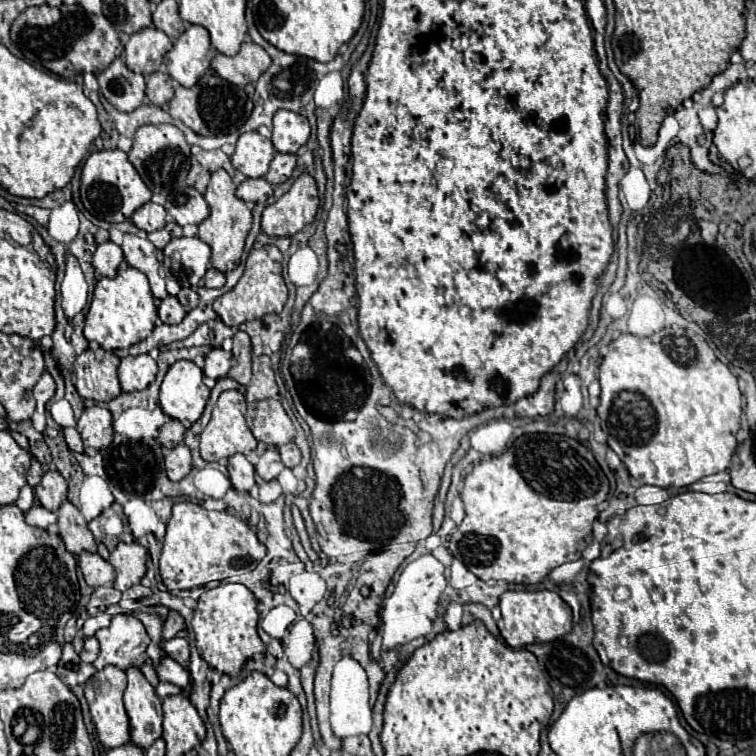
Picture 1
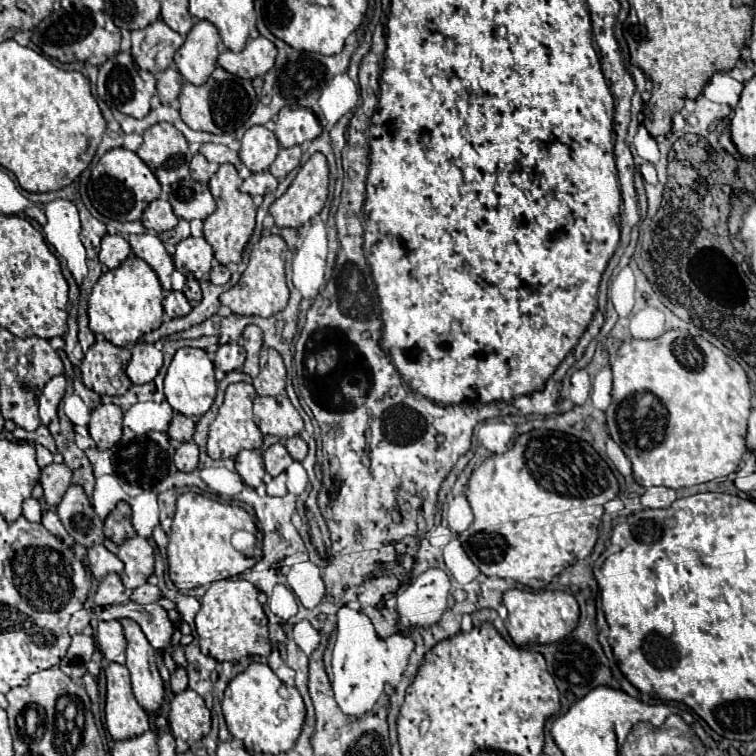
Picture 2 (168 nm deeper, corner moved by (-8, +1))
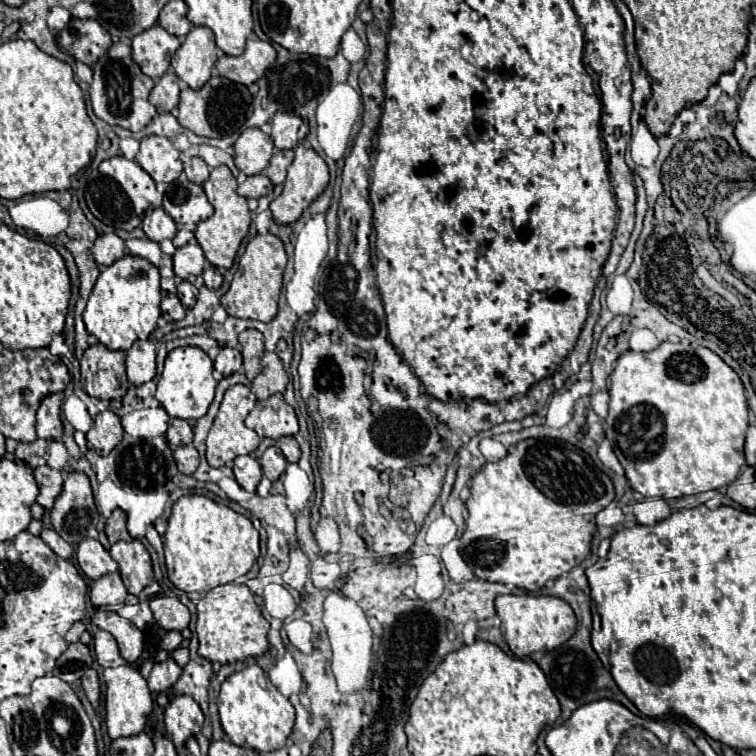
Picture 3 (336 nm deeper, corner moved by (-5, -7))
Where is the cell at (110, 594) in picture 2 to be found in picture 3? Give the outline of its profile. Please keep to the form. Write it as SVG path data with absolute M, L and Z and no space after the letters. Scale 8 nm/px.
M107 573L91 583L91 603L95 607L107 607L107 605L119 605L127 597L127 587L121 581L121 575Z

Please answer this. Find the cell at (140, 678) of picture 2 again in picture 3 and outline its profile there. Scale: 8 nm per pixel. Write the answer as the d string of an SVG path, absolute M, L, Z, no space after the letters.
M97 609L97 613L91 619L99 629L109 631L119 645L121 655L129 661L135 663L143 651L145 645L145 635L141 629L137 629L131 621L119 617L115 611L107 611L107 609Z

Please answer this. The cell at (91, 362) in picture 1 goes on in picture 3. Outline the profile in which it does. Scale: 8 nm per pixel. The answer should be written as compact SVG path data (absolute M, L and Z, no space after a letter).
M103 343L91 345L81 359L81 383L91 397L121 399L129 389L125 351L111 351Z

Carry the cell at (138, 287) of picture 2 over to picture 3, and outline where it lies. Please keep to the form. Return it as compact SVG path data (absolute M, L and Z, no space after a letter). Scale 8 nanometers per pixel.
M125 255L113 265L105 267L83 311L87 331L113 351L127 351L135 339L147 339L155 331L157 319L161 315L159 277L159 269L151 261L135 255Z

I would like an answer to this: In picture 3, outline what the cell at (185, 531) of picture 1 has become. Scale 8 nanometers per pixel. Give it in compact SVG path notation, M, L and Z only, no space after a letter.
M183 495L173 503L163 543L169 579L187 593L211 591L217 585L231 583L247 575L259 557L259 533L253 523L205 495Z

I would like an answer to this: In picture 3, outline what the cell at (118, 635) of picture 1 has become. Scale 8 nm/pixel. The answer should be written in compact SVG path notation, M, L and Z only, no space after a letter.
M97 629L93 635L93 647L95 647L95 655L101 667L119 667L125 663L125 659L119 653L117 641L113 639L111 633Z

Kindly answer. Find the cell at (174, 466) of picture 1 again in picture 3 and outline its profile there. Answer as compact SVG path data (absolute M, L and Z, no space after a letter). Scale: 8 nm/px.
M183 445L183 447L177 447L173 451L175 455L175 463L179 467L181 473L187 473L187 475L193 475L195 469L199 467L199 453L193 445Z

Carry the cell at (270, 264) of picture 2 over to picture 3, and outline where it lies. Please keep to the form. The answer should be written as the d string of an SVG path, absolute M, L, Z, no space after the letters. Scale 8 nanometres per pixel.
M273 233L257 235L247 243L243 257L239 259L239 267L231 281L229 291L221 297L221 305L231 317L239 319L259 319L271 321L277 315L277 301L283 287L283 271L287 267L287 253L283 243Z

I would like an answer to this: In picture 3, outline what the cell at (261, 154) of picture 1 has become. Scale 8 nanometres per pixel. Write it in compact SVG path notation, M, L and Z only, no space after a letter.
M257 127L245 129L233 147L235 147L235 165L245 175L261 173L269 165L269 159L275 149L271 137Z

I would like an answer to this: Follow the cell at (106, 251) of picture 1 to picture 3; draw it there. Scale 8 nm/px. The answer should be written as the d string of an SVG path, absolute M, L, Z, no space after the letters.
M107 233L107 235L99 235L95 239L95 245L91 249L97 265L113 265L117 259L121 259L125 255L125 241L115 235L115 233Z

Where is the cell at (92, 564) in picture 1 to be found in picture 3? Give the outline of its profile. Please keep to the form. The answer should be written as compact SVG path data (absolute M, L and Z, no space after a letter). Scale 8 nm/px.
M87 539L87 541L79 543L77 561L79 561L81 571L89 579L99 579L107 573L117 571L117 563L113 561L109 551L105 551L97 539Z

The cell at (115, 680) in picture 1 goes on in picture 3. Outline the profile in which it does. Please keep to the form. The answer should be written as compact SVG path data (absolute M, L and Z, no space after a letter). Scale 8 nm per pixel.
M121 665L115 669L105 669L103 671L105 677L105 723L107 723L107 731L111 739L119 739L119 737L131 737L137 735L145 729L147 725L147 715L151 715L153 711L153 697L151 691L147 687L147 681L141 677L139 669L131 667L131 665Z

